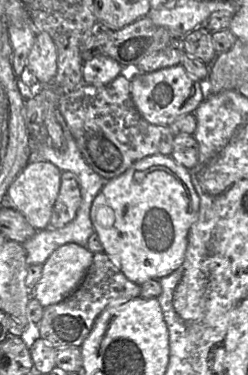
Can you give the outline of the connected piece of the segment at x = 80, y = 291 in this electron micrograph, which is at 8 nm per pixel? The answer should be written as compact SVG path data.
M105 252L93 254L92 264L78 288L63 301L44 308L38 325L39 336L55 349L80 347L98 316L111 304L122 304L140 297L141 285L130 281Z

